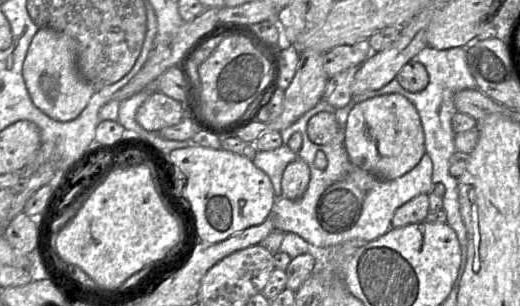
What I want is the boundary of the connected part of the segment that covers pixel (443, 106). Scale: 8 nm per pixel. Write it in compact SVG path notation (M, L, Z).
M430 46L421 50L412 61L421 63L427 70L429 75L429 83L427 87L418 93L411 93L405 90L399 82L393 79L379 90L367 91L354 96L352 100L357 101L357 104L373 97L400 94L408 99L416 108L424 132L424 146L426 154L431 158L433 163L432 183L442 183L445 186L445 194L443 196L443 210L447 216L447 224L455 231L460 248L461 248L461 264L458 271L458 276L453 285L453 288L460 286L461 277L465 270L467 261L467 233L460 214L460 204L458 199L458 182L449 172L450 157L456 152L454 137L455 133L452 129L452 118L457 112L454 105L454 95L465 89L478 90L476 81L473 78L467 64L466 48L455 47L446 50L437 50Z

